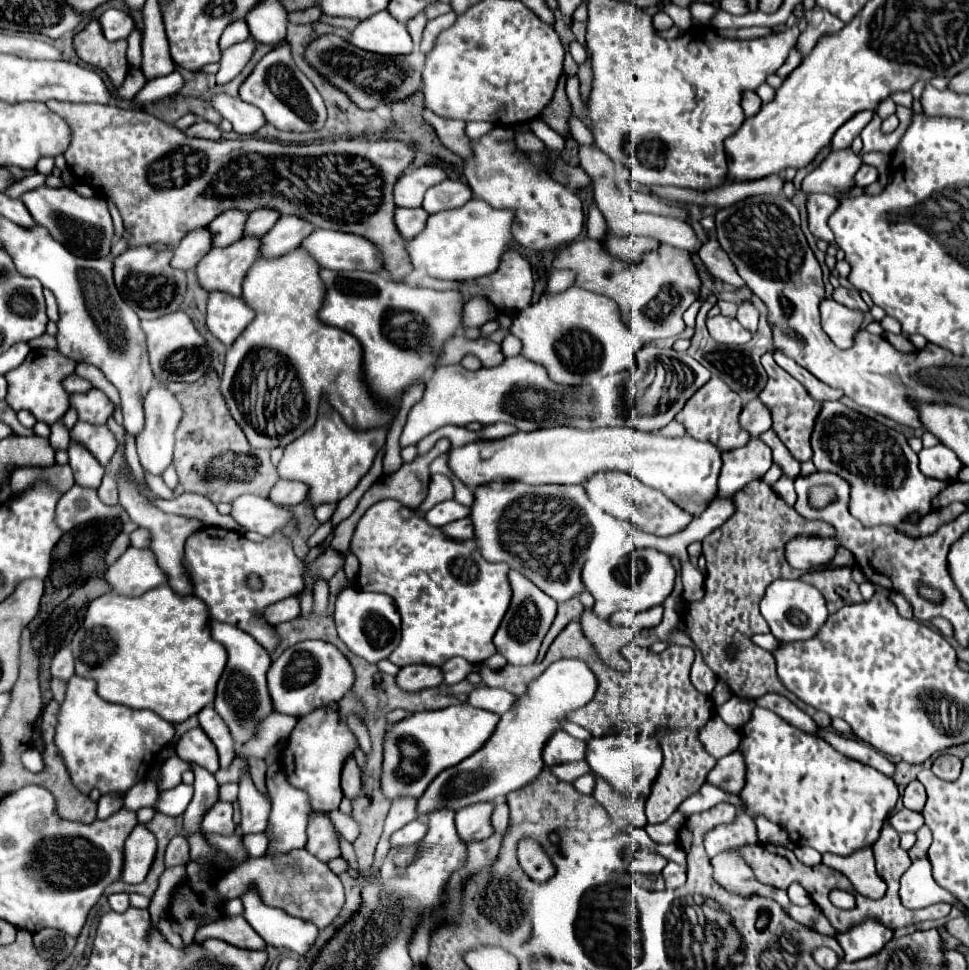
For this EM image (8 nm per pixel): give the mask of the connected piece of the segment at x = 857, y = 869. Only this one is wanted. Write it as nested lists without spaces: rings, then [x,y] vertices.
[[[858,849],[850,857],[838,857],[834,853],[822,855],[822,863],[836,871],[842,871],[854,890],[871,899],[880,899],[886,893],[886,883],[876,875],[872,849]]]

